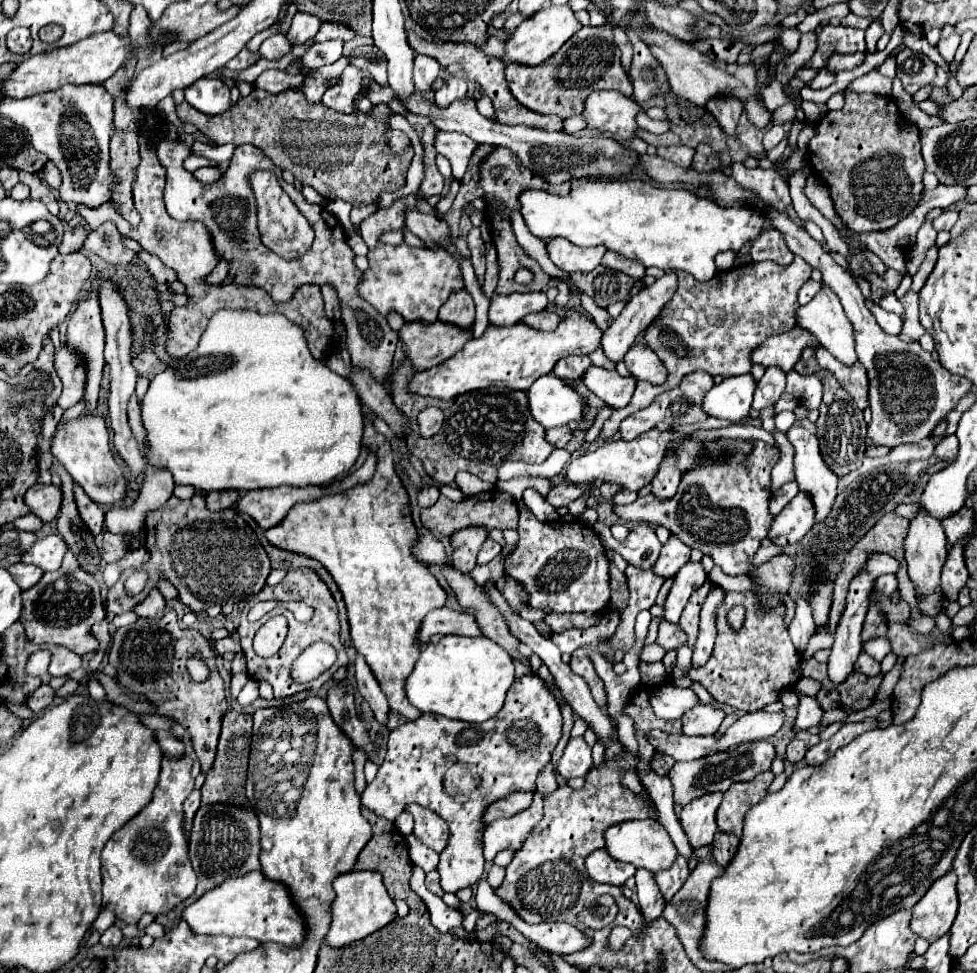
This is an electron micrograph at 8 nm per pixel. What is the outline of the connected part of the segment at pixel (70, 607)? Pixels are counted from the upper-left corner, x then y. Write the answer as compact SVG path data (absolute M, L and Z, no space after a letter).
M62 570L46 572L42 580L22 596L20 620L26 628L26 636L36 644L50 642L66 646L76 650L80 656L98 650L100 642L92 634L92 626L100 624L104 618L106 614L100 598L100 586L96 578L88 576L84 570L76 570L72 574L62 574Z

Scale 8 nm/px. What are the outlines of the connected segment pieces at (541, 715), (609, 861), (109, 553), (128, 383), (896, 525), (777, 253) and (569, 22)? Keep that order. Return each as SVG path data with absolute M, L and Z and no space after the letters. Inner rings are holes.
M526 674L522 678L516 678L512 688L508 690L508 700L504 708L488 722L484 724L464 724L458 720L444 720L444 716L432 716L422 714L414 722L406 722L390 732L388 738L388 752L386 758L376 774L376 778L366 786L362 794L362 804L376 812L378 816L386 820L396 820L396 816L408 806L408 804L420 804L424 808L430 808L440 818L446 820L450 826L450 838L446 848L440 852L438 872L440 872L440 884L444 892L458 892L460 888L474 886L484 870L484 812L490 804L494 804L500 798L506 798L514 792L534 792L536 790L536 778L544 770L544 766L550 762L550 756L562 736L562 714L560 706L554 700L552 692L544 684L544 680L538 674ZM466 762L470 766L476 766L476 772L480 776L478 786L460 798L452 798L446 794L442 786L444 772L456 764Z
M598 848L586 858L586 870L592 880L606 882L606 884L624 884L636 872L632 864L608 856L606 848Z
M104 532L104 546L102 546L102 556L106 562L116 562L120 560L124 554L128 552L126 548L126 540L120 534L112 534L112 532Z
M104 282L102 292L100 292L100 306L102 306L102 320L104 320L104 330L106 330L106 350L104 350L104 358L110 364L110 398L108 398L108 406L110 406L110 426L114 430L114 446L120 452L120 456L128 462L128 466L132 468L132 472L142 478L144 472L144 460L138 452L138 444L130 432L128 426L128 400L134 394L136 388L136 370L130 364L130 320L128 320L128 310L126 304L120 300L118 292L114 290L114 286L110 282Z
M888 512L848 552L848 556L844 558L844 564L842 564L842 572L838 574L838 608L830 608L832 632L838 624L840 612L844 608L844 592L848 590L848 580L864 566L864 560L868 558L870 552L888 552L894 558L902 558L904 556L902 540L906 536L906 528L908 528L906 518L900 518L892 512Z
M768 228L768 230L764 230L764 236L760 236L760 240L756 240L756 244L752 244L750 258L754 262L772 260L776 264L788 266L794 260L794 254L788 250L788 246L782 238L782 232L776 228Z
M568 4L542 8L540 12L536 12L536 16L532 16L532 20L524 20L524 22L514 30L514 34L512 34L510 40L506 42L506 58L504 58L504 64L520 62L520 64L536 66L536 64L540 64L540 62L544 62L546 58L550 58L552 54L556 54L558 48L560 48L568 38L572 38L580 28L582 28L582 24L578 22L574 10L572 10Z

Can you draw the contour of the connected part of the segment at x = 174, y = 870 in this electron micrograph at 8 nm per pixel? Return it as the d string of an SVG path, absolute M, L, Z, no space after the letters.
M192 758L162 760L162 774L154 798L138 816L120 828L101 853L102 906L112 910L126 924L136 924L142 914L166 914L196 888L196 874L188 858L188 840L184 830L182 804L194 790L190 774Z

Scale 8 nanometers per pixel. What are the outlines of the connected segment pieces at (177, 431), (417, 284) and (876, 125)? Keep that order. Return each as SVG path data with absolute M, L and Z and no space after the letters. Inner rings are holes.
M220 310L212 316L196 352L182 358L178 366L170 366L164 372L156 374L150 382L150 388L142 400L142 420L148 432L146 442L150 446L148 460L154 466L164 466L172 472L176 484L190 484L198 492L210 490L256 490L256 488L276 488L282 484L288 486L322 486L334 480L336 476L348 472L354 462L358 460L358 452L362 448L362 434L364 434L364 412L362 402L350 384L350 380L342 378L340 374L332 372L322 360L316 360L302 336L302 330L294 326L288 318L278 314L258 314L258 312L238 312L238 310Z
M378 244L374 250L368 252L368 262L370 270L364 274L358 292L360 296L364 296L364 300L372 302L372 306L384 316L390 310L396 310L404 316L404 320L424 320L426 324L434 322L440 306L444 304L444 300L448 300L450 292L464 286L458 264L442 248L418 250L408 244Z
M846 90L846 104L842 110L830 110L824 118L814 124L814 138L808 146L808 156L814 172L828 184L836 214L852 228L854 232L870 232L876 228L892 228L892 224L900 222L916 200L920 200L922 192L922 174L924 160L920 154L920 138L918 128L900 130L898 128L900 112L890 96L878 94L856 94Z

